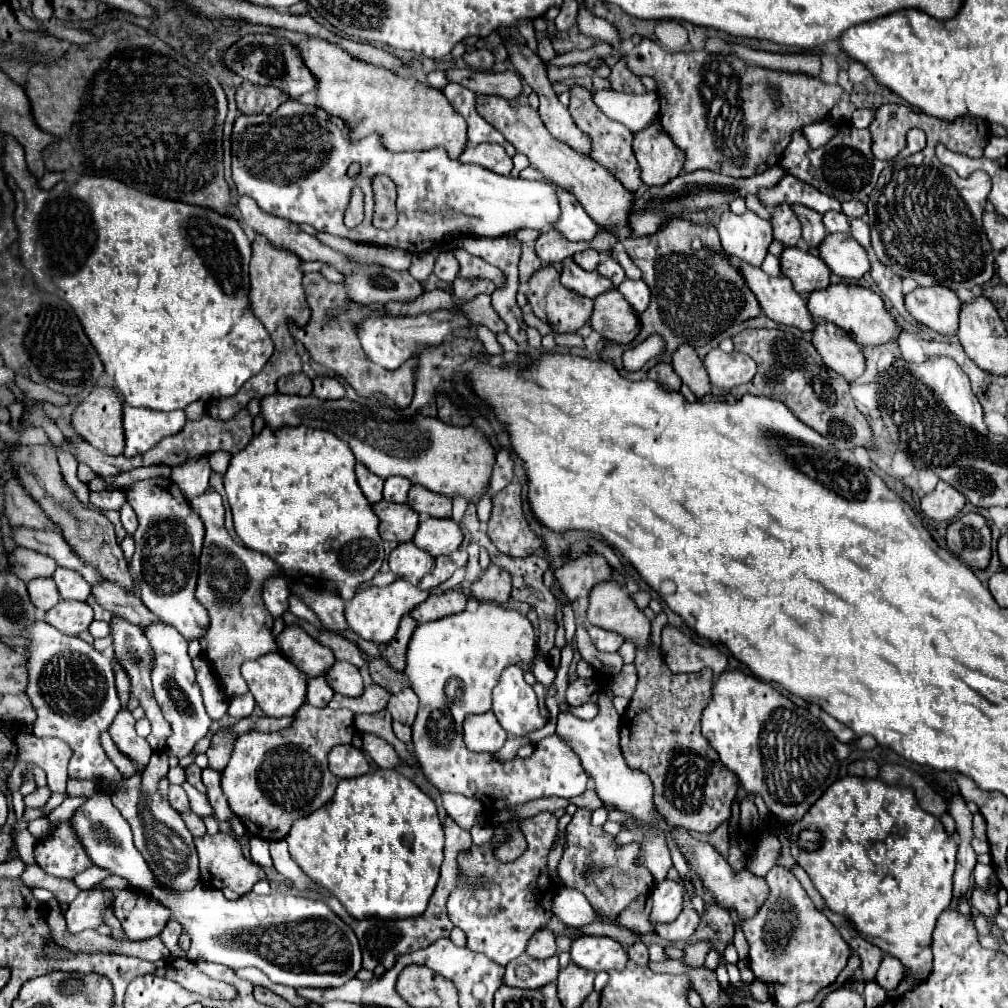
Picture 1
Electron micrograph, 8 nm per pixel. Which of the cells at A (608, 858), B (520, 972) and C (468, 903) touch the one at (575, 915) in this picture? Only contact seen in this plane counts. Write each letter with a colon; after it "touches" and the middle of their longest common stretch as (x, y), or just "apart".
A: touches (586, 899)
B: apart
C: touches (551, 901)

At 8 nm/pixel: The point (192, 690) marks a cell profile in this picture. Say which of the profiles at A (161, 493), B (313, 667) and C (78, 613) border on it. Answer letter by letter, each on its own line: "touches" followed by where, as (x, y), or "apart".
A: touches (175, 628)
B: apart
C: apart

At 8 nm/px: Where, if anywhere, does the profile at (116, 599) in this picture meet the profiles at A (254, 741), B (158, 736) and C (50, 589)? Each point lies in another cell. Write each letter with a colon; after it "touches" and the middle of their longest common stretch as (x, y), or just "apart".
A: apart
B: touches (129, 621)
C: apart

